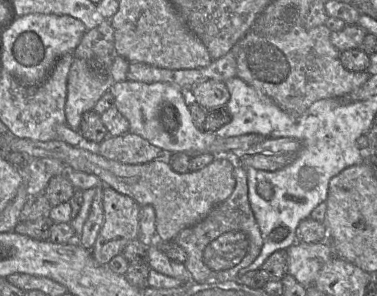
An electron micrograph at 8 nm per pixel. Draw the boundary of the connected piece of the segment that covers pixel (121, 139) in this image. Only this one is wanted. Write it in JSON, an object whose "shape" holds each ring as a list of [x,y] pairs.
{"shape":[[[128,132],[105,138],[98,147],[98,154],[122,164],[139,165],[162,157],[164,151],[139,135]]]}

